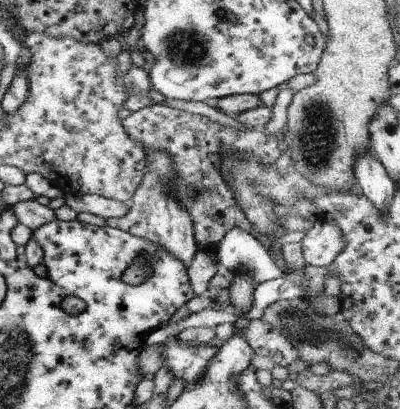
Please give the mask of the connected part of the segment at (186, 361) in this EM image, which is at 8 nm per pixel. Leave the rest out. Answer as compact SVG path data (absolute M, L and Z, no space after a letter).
M177 338L168 340L163 346L163 365L170 368L174 378L182 378L186 385L201 379L208 361L217 353L216 347L203 346L191 348L178 341Z

